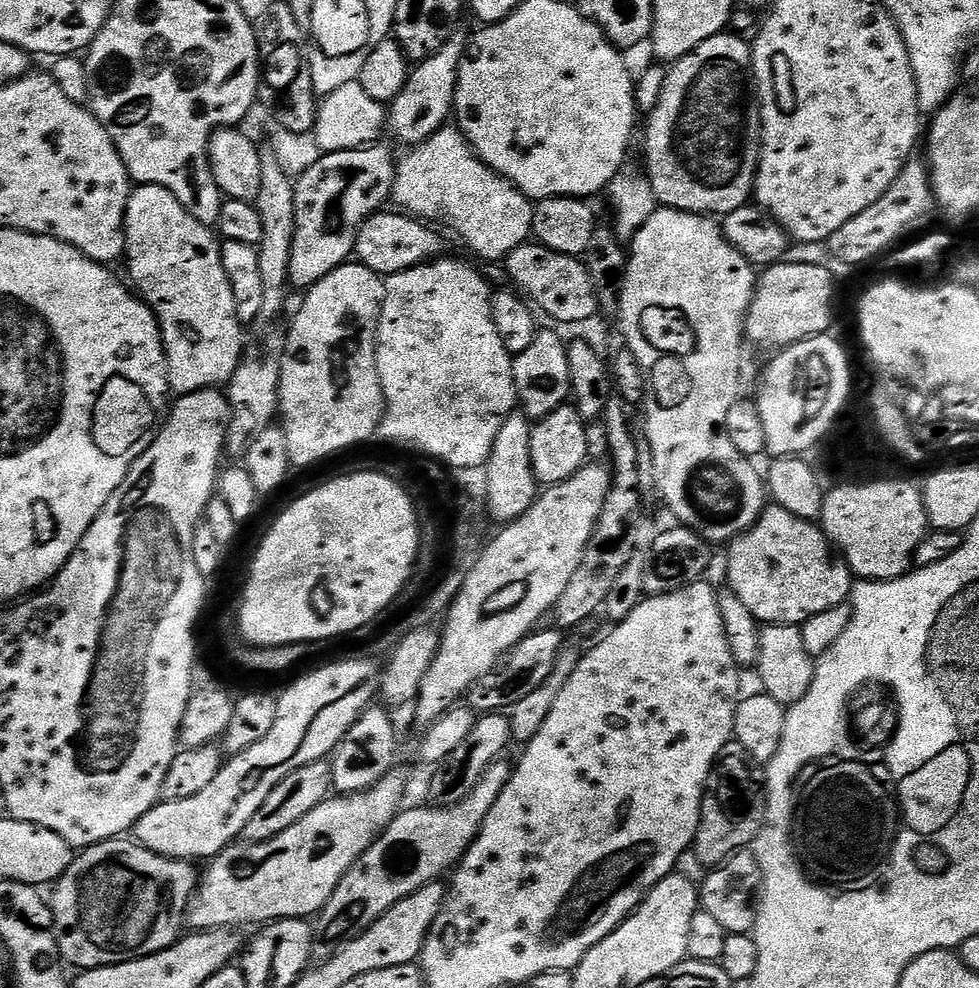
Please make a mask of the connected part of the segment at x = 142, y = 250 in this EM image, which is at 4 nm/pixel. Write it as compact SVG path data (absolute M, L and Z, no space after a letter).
M153 184L133 187L124 211L124 256L128 260L128 276L136 283L135 291L160 324L164 357L168 360L168 386L176 394L227 385L245 355L244 336L240 333L242 325L234 306L230 278L226 278L226 270L222 270L220 245L217 233L209 225L198 222L170 190Z

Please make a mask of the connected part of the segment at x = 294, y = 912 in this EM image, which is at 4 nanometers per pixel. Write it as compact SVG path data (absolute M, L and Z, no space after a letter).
M396 775L383 776L367 792L336 794L323 800L294 826L266 842L229 844L207 865L208 873L199 881L187 923L196 930L236 930L239 924L264 926L273 920L315 917L354 862L401 812L404 780Z

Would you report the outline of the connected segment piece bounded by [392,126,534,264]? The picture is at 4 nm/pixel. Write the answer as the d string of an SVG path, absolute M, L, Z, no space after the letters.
M443 127L407 152L410 153L397 161L395 185L392 187L393 201L396 200L403 211L430 222L448 218L449 224L462 236L467 246L490 264L507 259L517 246L527 243L532 233L533 203L507 179L482 163L457 127Z

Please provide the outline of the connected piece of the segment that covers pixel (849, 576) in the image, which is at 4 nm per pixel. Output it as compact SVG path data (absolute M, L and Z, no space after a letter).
M768 506L753 528L736 537L727 545L728 584L727 587L765 625L770 624L805 624L814 614L830 610L845 603L852 595L854 573L847 560L834 551L827 536L813 521L796 517L779 506Z

